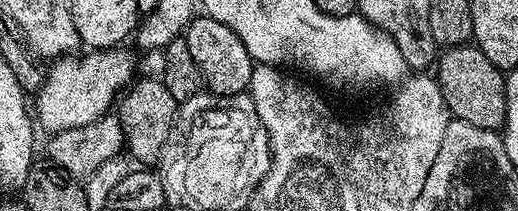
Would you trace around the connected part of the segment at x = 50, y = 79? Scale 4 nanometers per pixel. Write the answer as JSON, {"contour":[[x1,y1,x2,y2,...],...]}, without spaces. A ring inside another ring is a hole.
{"contour":[[124,47,89,50,85,54,78,58,76,55,57,58,49,66,43,86,37,90,34,111,40,115,39,128,48,129,49,134,61,133,70,127,86,127,86,123,100,120,135,78,134,59]]}

